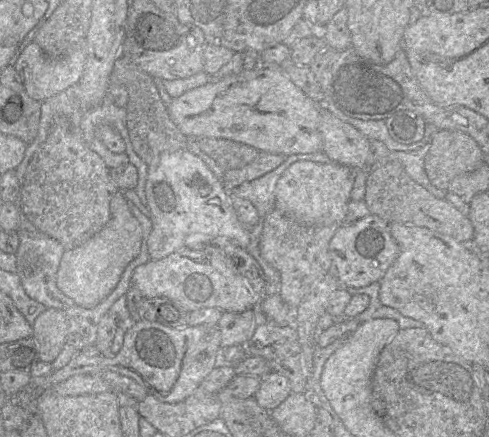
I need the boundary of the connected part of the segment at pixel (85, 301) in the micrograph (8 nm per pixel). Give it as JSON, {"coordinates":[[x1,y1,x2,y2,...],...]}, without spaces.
{"coordinates":[[117,191,110,201,110,219,105,227,84,244,64,250,56,283,67,297,83,308,94,308,105,300,117,286,126,266,139,254,142,228,127,203,123,192]]}

